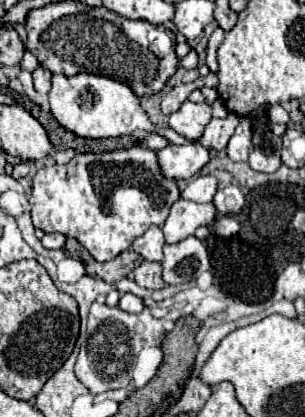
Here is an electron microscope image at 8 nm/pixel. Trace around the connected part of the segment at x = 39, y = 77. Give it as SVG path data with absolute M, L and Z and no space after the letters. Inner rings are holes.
M38 67L32 73L32 77L34 77L34 87L36 87L38 94L38 100L34 100L34 103L40 106L43 111L49 111L48 93L50 91L52 73L48 69L44 69L44 67Z

